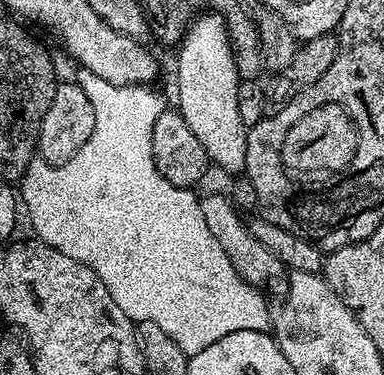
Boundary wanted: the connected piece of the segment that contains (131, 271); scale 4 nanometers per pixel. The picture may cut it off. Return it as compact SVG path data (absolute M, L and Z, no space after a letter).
M89 75L88 81L83 81L83 88L88 91L90 106L94 106L94 134L82 146L74 158L65 164L47 164L45 160L33 158L28 163L28 169L18 181L18 196L22 201L23 211L28 211L28 220L32 223L32 228L36 231L35 239L42 244L48 244L54 250L66 254L66 258L74 258L82 266L94 270L98 278L102 278L102 286L110 290L110 298L114 298L114 306L122 310L133 322L154 322L178 342L180 349L186 353L189 358L206 350L213 342L218 342L218 338L226 338L226 334L234 334L238 330L258 330L259 332L268 332L270 328L270 312L268 316L268 304L260 297L261 289L254 284L248 284L230 266L230 258L226 258L226 253L222 251L222 246L218 246L214 234L210 234L210 226L206 226L206 218L202 218L202 206L200 205L200 196L191 188L176 188L158 170L154 162L154 150L152 149L152 135L154 134L154 122L158 122L158 114L166 111L164 100L155 92L155 87L147 84L138 84L135 82L113 82L103 80L97 76Z

